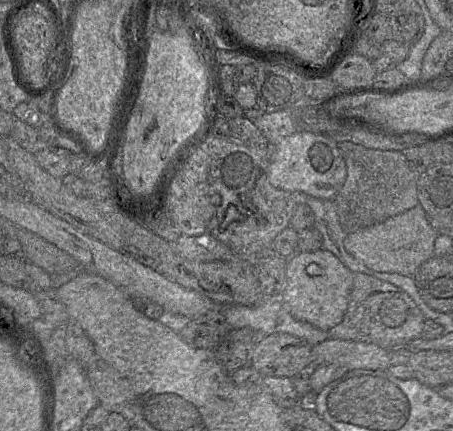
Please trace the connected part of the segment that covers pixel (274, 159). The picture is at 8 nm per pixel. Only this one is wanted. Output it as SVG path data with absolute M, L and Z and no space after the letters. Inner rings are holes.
M298 130L272 145L268 161L270 184L297 197L334 199L346 179L346 164L338 143L330 137Z

